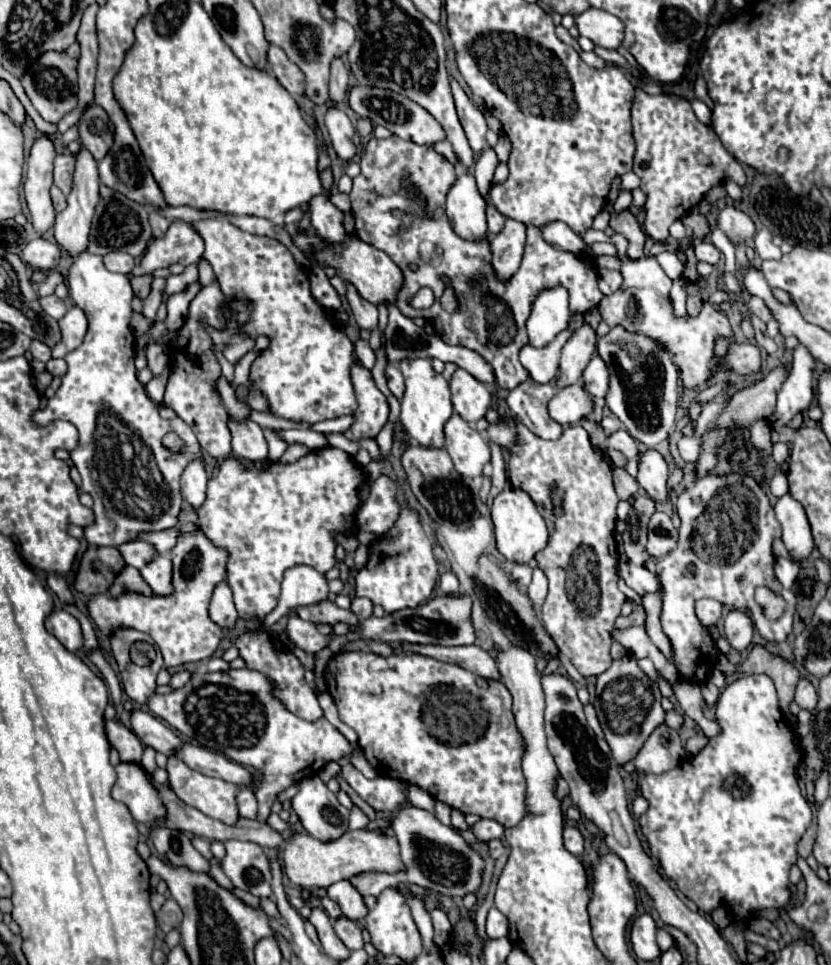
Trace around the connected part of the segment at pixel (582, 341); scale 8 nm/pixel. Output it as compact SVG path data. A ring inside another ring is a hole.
M584 323L580 329L576 329L566 345L562 347L562 361L560 361L560 373L558 373L558 387L574 385L582 377L582 369L586 369L590 357L596 351L596 333L594 329Z

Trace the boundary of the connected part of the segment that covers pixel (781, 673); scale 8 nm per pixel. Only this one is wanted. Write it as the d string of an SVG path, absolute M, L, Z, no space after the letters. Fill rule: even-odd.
M754 645L748 657L742 661L742 671L744 675L764 673L772 677L778 691L778 699L780 699L780 709L788 713L788 705L794 699L794 689L800 679L800 671L790 661L768 653L762 645Z

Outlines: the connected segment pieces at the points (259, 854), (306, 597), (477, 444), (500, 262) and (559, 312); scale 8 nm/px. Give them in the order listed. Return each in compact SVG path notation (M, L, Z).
M226 841L222 871L236 889L250 891L256 897L270 897L270 863L264 849L250 841Z
M294 565L284 571L278 607L264 617L258 631L268 631L282 615L300 605L314 605L328 599L328 583L322 573L310 565Z
M454 413L444 425L446 451L450 453L456 471L466 477L482 475L484 465L490 461L490 447L484 437L458 413Z
M508 219L504 229L492 237L490 247L492 247L492 265L498 277L506 281L506 277L512 277L522 261L526 245L526 225L520 221Z
M562 285L542 289L532 303L532 313L526 323L530 345L532 347L548 345L560 331L568 327L568 319L570 319L568 291Z

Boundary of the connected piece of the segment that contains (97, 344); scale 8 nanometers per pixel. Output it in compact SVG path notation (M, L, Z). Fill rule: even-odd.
M82 253L76 257L74 265L70 267L70 273L68 273L68 289L70 289L70 297L74 299L76 305L80 305L80 309L86 313L86 319L88 319L88 331L86 331L86 337L84 337L84 343L74 351L74 353L68 353L64 359L68 363L68 373L62 377L62 385L60 389L56 391L56 395L52 399L48 399L48 407L44 411L36 411L34 413L34 421L38 425L48 425L50 421L56 421L56 419L64 419L64 421L70 421L79 433L79 445L76 449L70 452L70 458L77 468L81 476L80 488L83 492L90 494L93 498L92 510L95 515L95 521L91 526L84 528L84 539L92 545L92 547L120 547L124 543L130 543L130 541L136 541L140 533L144 531L164 531L164 529L172 529L176 527L178 523L178 513L183 508L183 497L180 488L180 476L182 475L182 469L186 467L186 461L190 461L190 457L194 457L194 453L202 453L200 445L198 445L198 439L196 435L192 433L192 429L184 423L184 421L166 421L160 417L158 413L158 405L152 403L152 399L148 397L144 385L138 381L136 377L136 367L134 364L135 358L135 336L130 331L130 317L132 317L132 299L134 293L132 293L132 287L130 287L130 281L126 275L120 275L120 273L112 273L108 271L104 265L102 265L102 257L98 255L92 255L92 253ZM166 433L176 433L182 441L184 441L184 449L176 455L174 451L166 449L164 443L162 443L162 437Z

